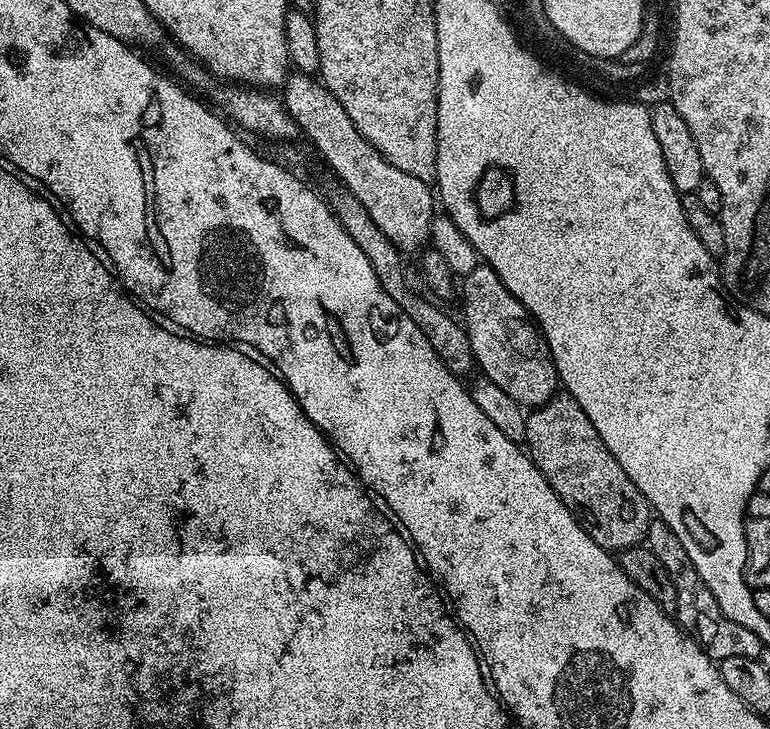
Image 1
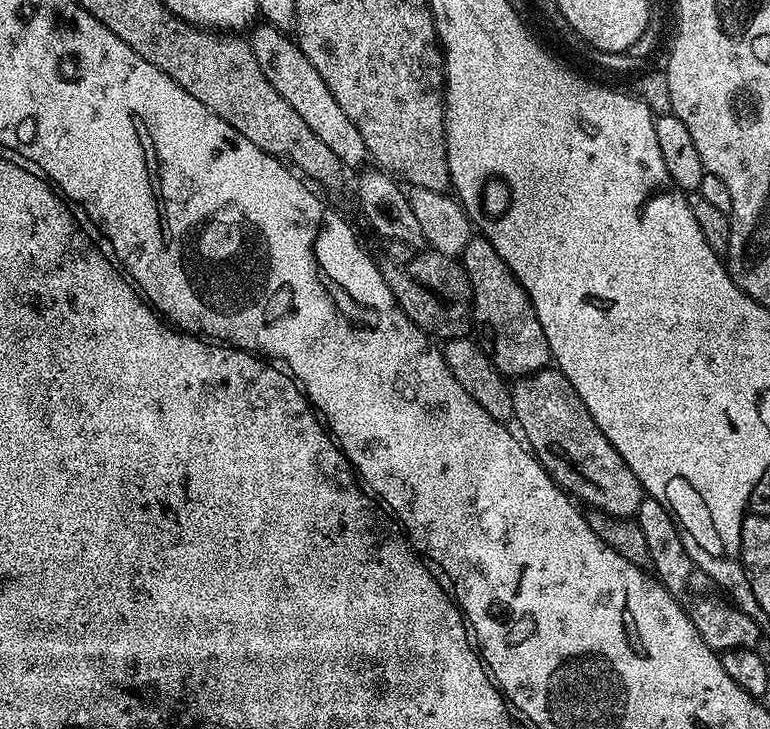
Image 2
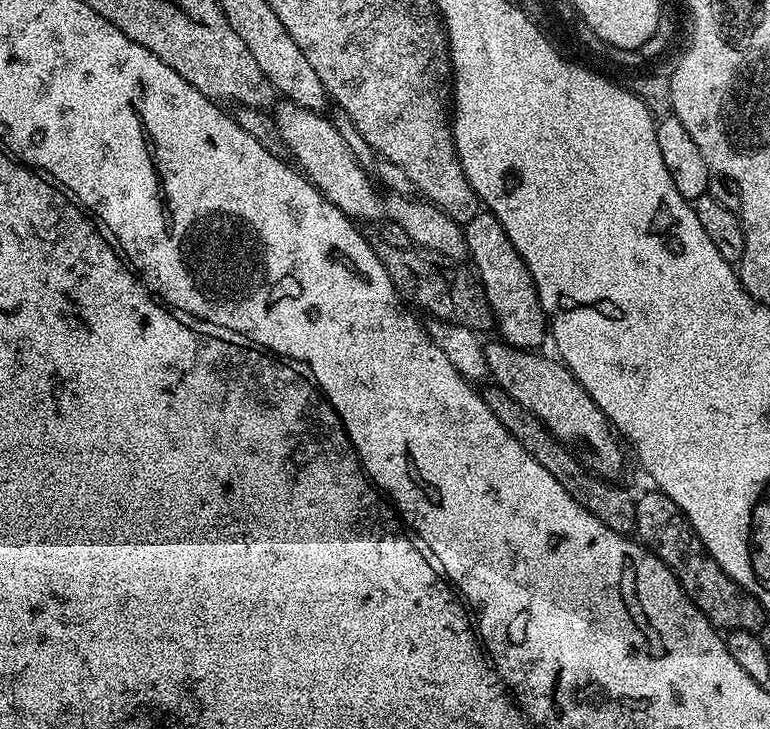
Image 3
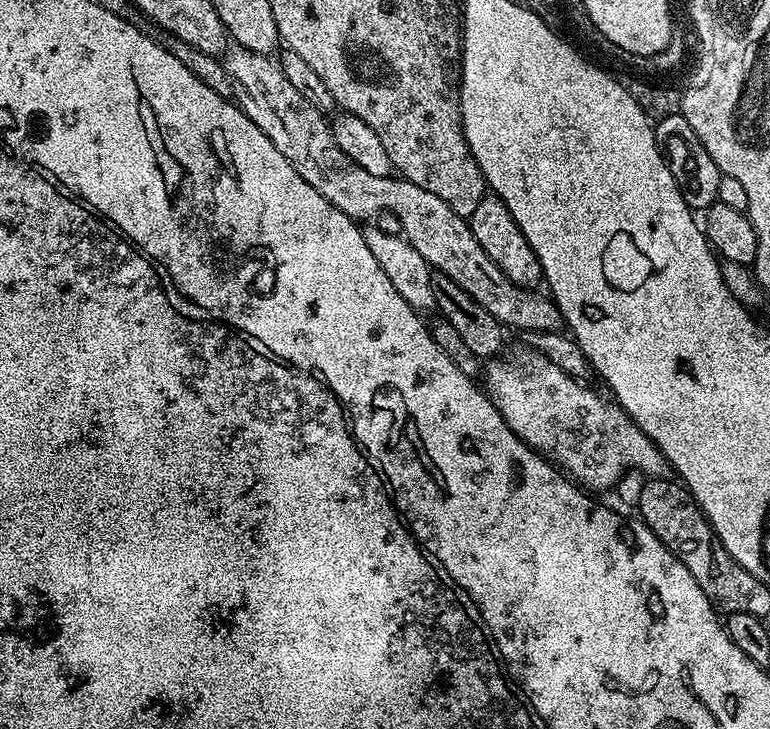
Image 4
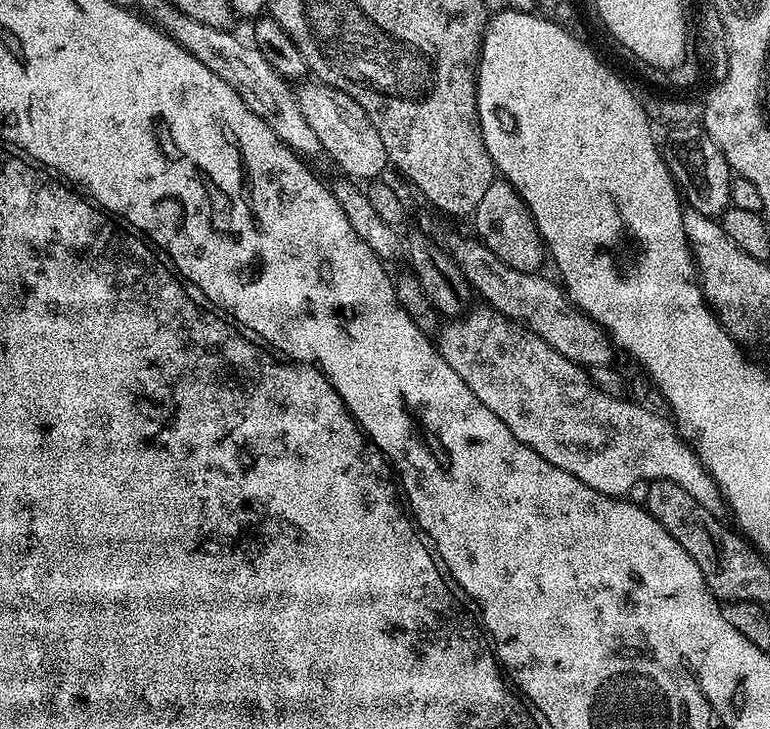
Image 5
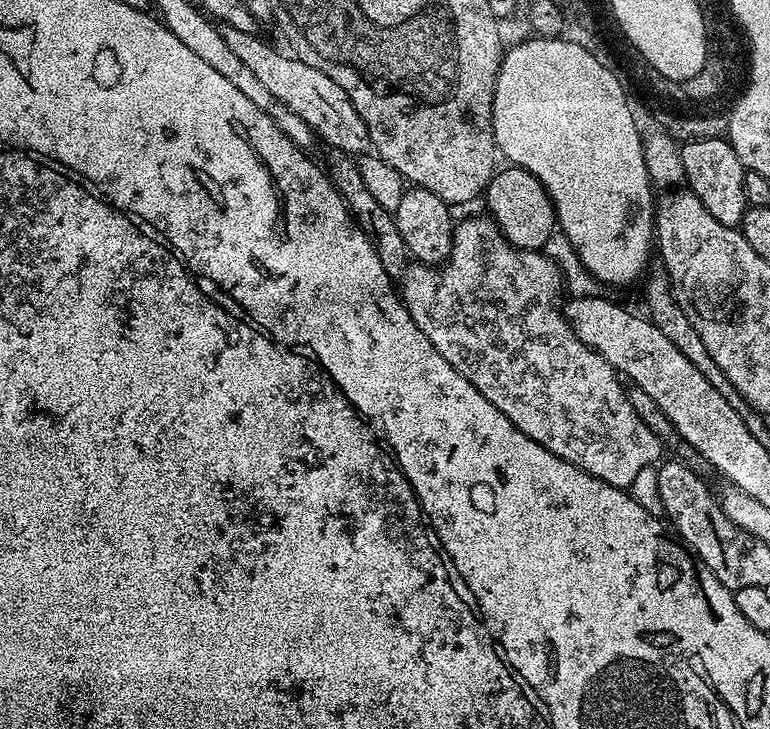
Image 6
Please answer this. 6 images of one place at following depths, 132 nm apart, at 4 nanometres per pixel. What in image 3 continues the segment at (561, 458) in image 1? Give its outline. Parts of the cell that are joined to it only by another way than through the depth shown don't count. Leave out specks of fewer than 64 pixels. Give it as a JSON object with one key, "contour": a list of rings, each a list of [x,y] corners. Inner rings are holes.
{"contour":[[[488,342],[484,346],[488,375],[495,387],[510,394],[514,402],[526,406],[530,414],[537,416],[564,445],[579,455],[580,461],[588,467],[589,472],[603,476],[605,480],[619,481],[619,476],[624,472],[621,441],[609,424],[606,414],[602,414],[594,398],[586,394],[572,371],[551,355],[539,356],[541,353],[536,350],[515,348],[503,342],[495,343]]]}

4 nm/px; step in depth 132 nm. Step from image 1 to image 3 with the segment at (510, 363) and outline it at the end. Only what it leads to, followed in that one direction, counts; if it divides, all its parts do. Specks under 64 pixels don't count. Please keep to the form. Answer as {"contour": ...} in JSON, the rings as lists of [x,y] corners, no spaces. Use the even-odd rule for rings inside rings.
{"contour":[[[482,210],[474,218],[470,218],[463,229],[468,247],[467,259],[472,260],[476,267],[475,275],[490,302],[495,331],[500,331],[499,339],[515,348],[539,349],[539,344],[546,340],[550,325],[542,310],[534,278],[530,278],[526,262],[522,262],[518,250],[514,250],[514,242],[506,238],[502,222],[498,222],[492,212]]]}

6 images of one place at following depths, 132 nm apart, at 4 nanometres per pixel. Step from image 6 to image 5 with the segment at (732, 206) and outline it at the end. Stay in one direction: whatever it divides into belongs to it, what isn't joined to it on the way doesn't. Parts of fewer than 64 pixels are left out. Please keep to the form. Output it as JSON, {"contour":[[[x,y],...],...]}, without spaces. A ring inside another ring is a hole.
{"contour":[[[676,126],[669,132],[672,133],[662,140],[662,155],[687,207],[713,218],[723,217],[732,203],[730,182],[734,173],[722,150],[708,137],[703,127]]]}

